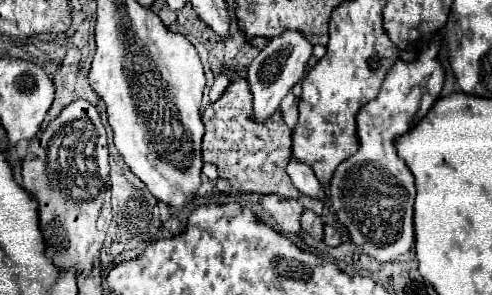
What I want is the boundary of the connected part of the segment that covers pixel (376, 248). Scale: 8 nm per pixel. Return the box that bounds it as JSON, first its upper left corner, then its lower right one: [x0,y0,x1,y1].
[330,33,444,263]

